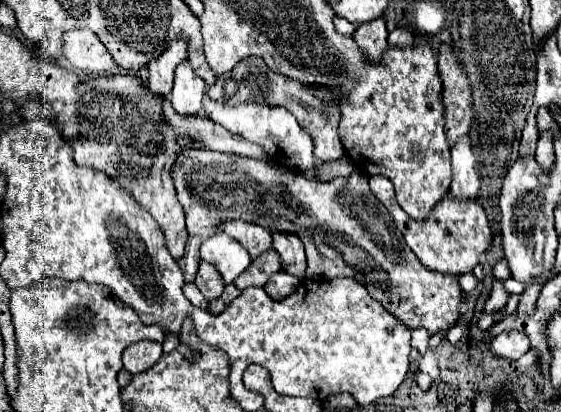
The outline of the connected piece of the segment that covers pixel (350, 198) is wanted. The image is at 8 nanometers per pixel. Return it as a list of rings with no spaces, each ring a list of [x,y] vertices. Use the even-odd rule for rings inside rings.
[[[188,148],[176,158],[172,168],[172,178],[176,184],[176,194],[180,204],[186,212],[186,226],[188,226],[188,244],[186,254],[178,262],[184,280],[194,282],[198,270],[198,248],[200,244],[218,232],[218,224],[226,220],[244,220],[258,226],[264,226],[270,232],[284,232],[296,234],[304,248],[308,260],[308,276],[316,278],[322,276],[326,280],[348,276],[360,280],[366,288],[380,288],[380,302],[386,310],[396,314],[404,326],[416,330],[426,328],[430,338],[442,336],[450,330],[460,318],[460,302],[462,302],[462,288],[456,278],[442,276],[432,272],[420,264],[416,254],[404,242],[404,236],[396,230],[396,224],[384,204],[370,192],[368,176],[354,172],[350,178],[336,178],[332,182],[318,182],[316,178],[306,178],[304,174],[294,174],[294,170],[286,170],[276,162],[264,162],[254,158],[242,158],[236,154],[222,154],[210,152],[204,148]]]

